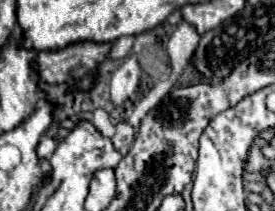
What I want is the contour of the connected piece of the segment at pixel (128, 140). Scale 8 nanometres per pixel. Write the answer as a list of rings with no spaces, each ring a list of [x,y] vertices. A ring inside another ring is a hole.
[[[121,121],[121,123],[117,123],[117,131],[115,131],[111,141],[117,147],[117,151],[121,151],[121,155],[125,155],[135,141],[135,129],[129,123]]]

